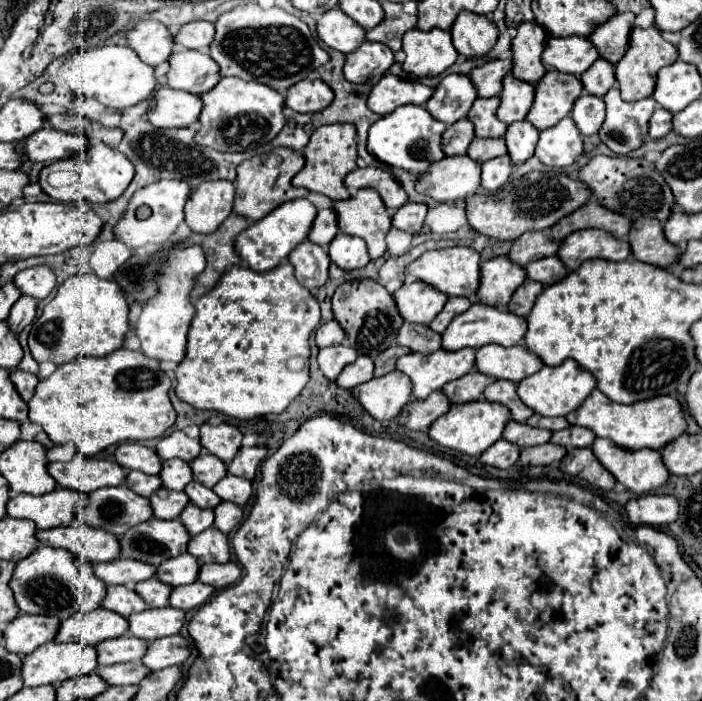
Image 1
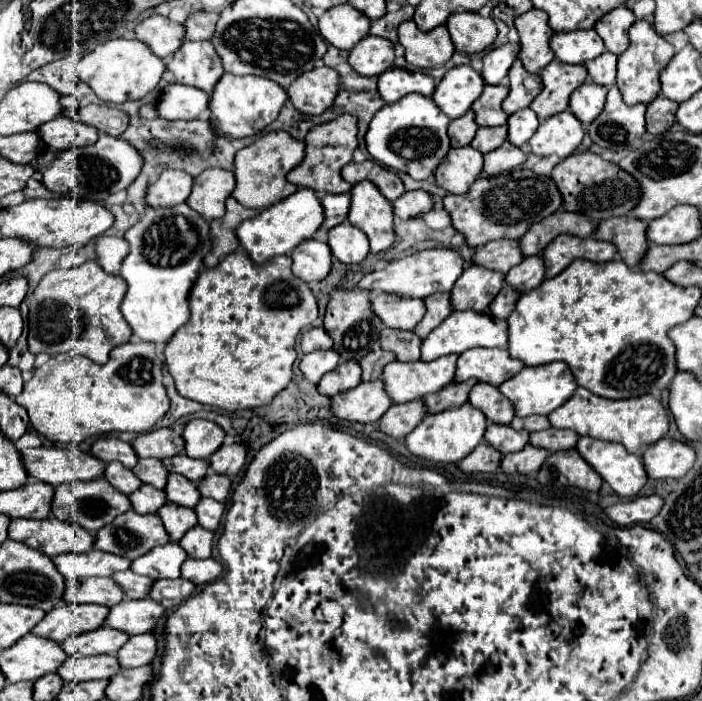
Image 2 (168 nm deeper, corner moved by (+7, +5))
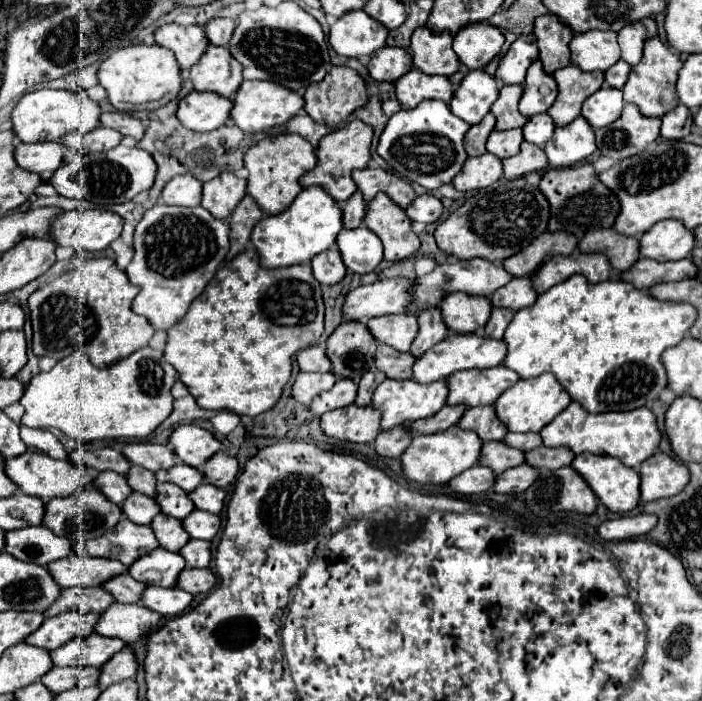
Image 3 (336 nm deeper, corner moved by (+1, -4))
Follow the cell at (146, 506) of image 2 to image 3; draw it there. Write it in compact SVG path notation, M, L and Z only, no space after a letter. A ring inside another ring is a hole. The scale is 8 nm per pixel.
M131 493L131 495L123 501L121 509L123 509L123 515L125 515L129 521L137 523L137 525L151 525L153 517L161 511L159 505L153 501L153 497L145 497L145 495L141 495L141 493Z

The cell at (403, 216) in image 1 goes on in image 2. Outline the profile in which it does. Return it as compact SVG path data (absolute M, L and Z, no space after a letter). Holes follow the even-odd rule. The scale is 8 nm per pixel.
M413 190L413 192L405 192L401 198L397 198L393 202L393 208L395 208L397 218L409 220L409 218L425 216L433 208L433 200L427 192Z

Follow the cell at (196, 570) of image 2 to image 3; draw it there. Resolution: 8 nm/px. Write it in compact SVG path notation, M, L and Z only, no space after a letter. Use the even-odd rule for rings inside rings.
M185 567L183 573L179 573L177 587L191 595L201 595L201 593L209 593L215 587L215 583L217 583L217 579L211 569Z

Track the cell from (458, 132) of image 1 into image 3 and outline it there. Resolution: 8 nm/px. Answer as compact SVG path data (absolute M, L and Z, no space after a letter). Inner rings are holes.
M487 113L481 123L477 123L475 127L469 129L469 133L465 135L465 151L469 157L479 157L479 155L487 153L485 143L487 143L487 137L491 135L493 129L495 129L493 113Z

